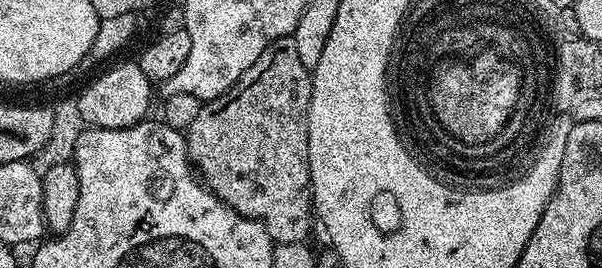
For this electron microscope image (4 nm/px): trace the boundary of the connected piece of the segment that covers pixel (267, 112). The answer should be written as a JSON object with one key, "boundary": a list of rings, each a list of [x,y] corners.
{"boundary":[[[282,36],[279,40],[273,40],[272,43],[267,46],[264,50],[264,54],[260,54],[260,58],[256,58],[256,62],[227,92],[220,94],[215,100],[205,101],[199,116],[196,118],[196,122],[192,122],[192,126],[186,129],[184,133],[186,145],[188,146],[188,154],[190,155],[190,162],[194,165],[202,183],[205,184],[211,192],[215,192],[232,211],[238,212],[244,218],[256,220],[258,223],[262,224],[264,230],[269,234],[271,240],[273,240],[275,244],[303,242],[307,239],[306,235],[310,232],[310,216],[312,220],[312,193],[310,191],[308,122],[306,121],[306,111],[310,105],[311,79],[311,69],[306,68],[304,62],[300,62],[300,53],[296,51],[294,37]]]}

